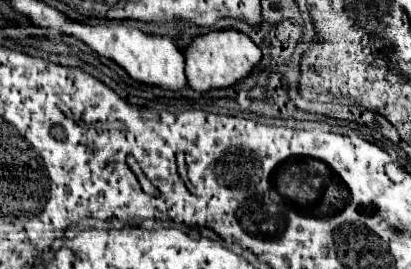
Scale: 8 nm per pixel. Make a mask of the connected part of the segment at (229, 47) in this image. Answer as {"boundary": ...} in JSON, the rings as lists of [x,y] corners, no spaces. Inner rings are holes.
{"boundary":[[[217,29],[205,35],[197,35],[191,43],[183,49],[185,55],[185,69],[187,69],[187,83],[195,91],[209,91],[231,87],[235,81],[247,77],[251,69],[261,59],[261,49],[241,31],[237,29]]]}

